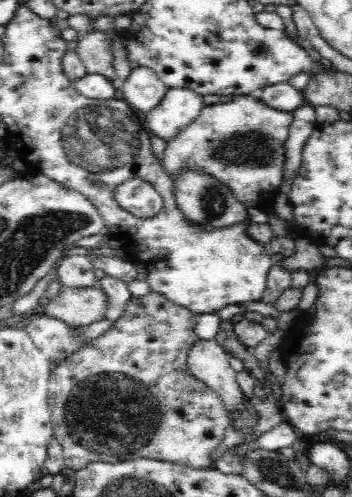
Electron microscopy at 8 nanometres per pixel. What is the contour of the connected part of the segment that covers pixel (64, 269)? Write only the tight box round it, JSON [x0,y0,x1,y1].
[56,255,98,288]

